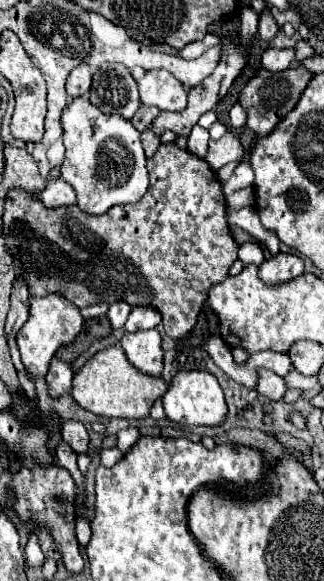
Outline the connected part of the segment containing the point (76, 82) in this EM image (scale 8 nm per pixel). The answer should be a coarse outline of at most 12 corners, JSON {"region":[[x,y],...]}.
{"region":[[86,64],[74,68],[66,80],[72,98],[86,96],[92,72]]}

